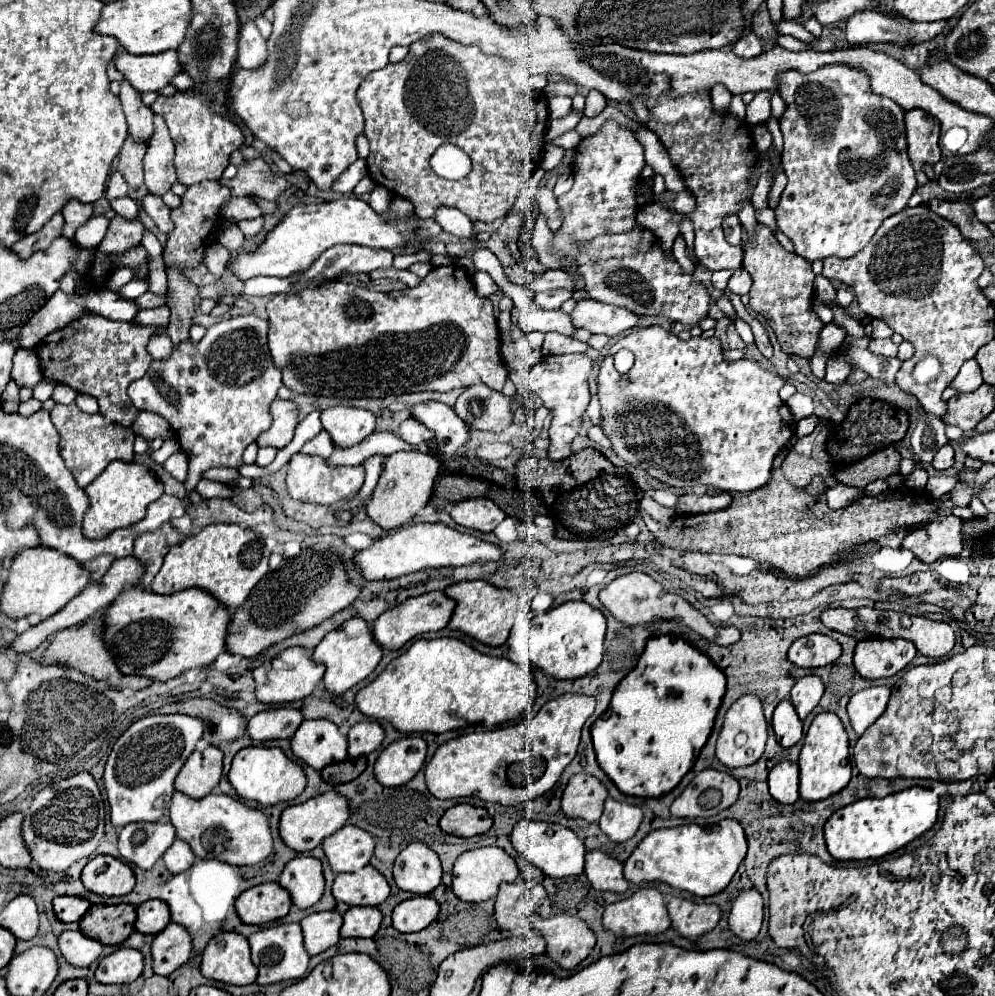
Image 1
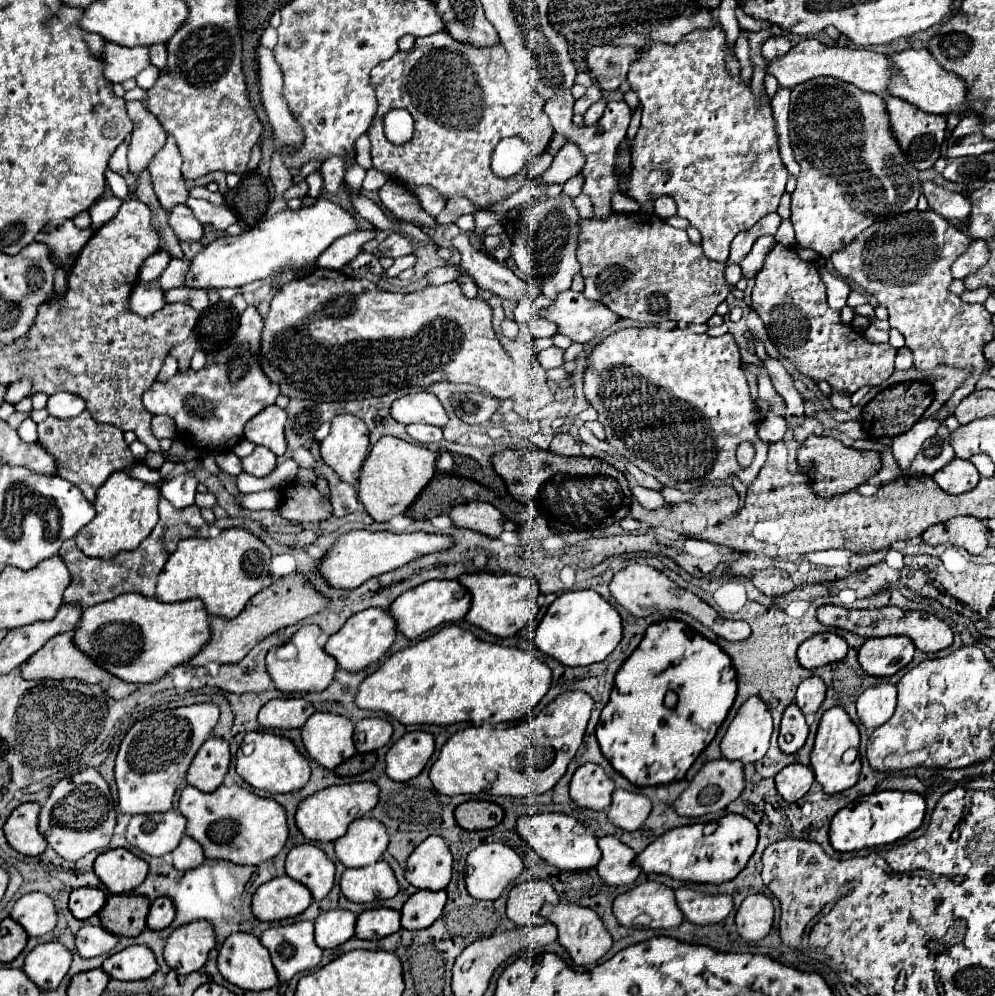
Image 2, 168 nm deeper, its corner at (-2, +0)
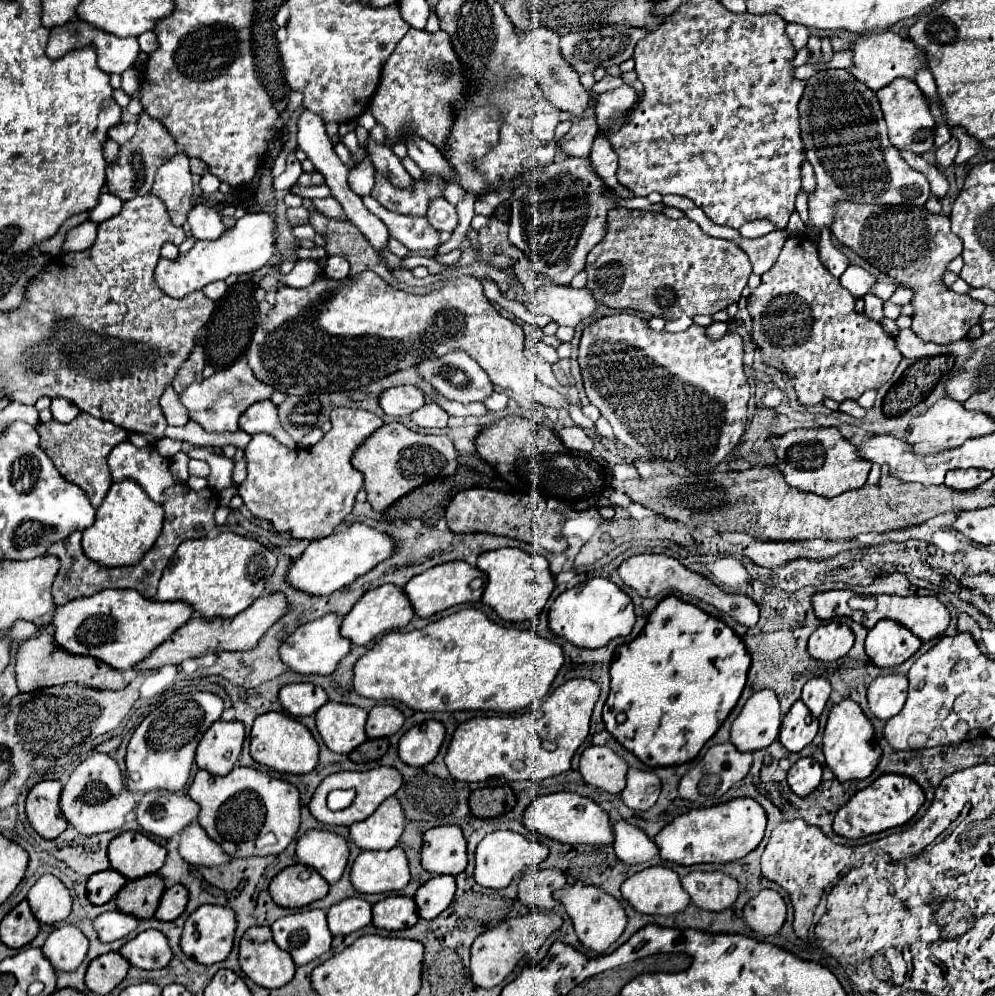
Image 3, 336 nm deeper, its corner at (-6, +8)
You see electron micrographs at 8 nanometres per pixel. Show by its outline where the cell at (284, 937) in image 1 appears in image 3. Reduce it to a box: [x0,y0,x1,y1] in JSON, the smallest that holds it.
[271,910,333,966]

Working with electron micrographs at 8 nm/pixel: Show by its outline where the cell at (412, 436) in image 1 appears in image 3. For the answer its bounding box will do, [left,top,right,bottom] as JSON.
[411,402,449,428]

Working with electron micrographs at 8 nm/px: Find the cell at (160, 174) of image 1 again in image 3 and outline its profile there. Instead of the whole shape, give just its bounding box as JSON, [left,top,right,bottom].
[151,154,193,226]

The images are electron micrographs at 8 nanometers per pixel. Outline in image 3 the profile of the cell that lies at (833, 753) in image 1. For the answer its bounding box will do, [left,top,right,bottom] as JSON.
[823,698,883,782]

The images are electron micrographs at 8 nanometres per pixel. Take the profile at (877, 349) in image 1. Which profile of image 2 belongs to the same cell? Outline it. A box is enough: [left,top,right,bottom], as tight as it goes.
[751,244,897,394]

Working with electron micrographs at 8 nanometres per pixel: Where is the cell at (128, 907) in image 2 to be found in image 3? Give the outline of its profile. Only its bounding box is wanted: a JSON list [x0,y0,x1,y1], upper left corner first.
[115,874,165,920]

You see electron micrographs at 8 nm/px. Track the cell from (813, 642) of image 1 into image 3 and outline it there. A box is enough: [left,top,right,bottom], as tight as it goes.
[809,622,855,662]

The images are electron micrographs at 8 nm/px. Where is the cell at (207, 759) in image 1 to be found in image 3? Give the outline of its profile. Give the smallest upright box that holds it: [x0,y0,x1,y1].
[197,720,245,776]

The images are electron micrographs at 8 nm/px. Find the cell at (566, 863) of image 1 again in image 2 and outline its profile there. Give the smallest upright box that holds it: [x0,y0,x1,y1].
[517,814,601,870]

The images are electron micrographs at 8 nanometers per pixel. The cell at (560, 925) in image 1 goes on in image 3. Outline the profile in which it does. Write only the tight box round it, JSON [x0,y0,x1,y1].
[553,884,627,954]

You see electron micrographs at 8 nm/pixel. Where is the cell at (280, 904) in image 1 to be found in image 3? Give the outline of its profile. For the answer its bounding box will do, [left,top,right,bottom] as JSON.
[269,864,329,908]

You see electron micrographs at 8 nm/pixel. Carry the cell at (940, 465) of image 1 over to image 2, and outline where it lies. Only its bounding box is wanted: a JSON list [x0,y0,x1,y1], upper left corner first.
[933,458,979,494]

